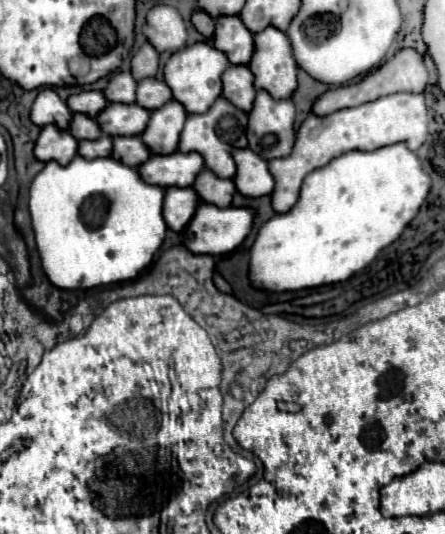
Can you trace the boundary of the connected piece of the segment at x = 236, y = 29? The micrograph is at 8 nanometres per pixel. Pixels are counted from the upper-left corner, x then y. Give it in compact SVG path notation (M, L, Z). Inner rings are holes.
M239 16L217 18L213 42L215 42L215 48L217 50L223 50L227 54L227 58L229 58L231 64L249 64L251 54L253 54L253 34L243 26L243 22L241 22Z

